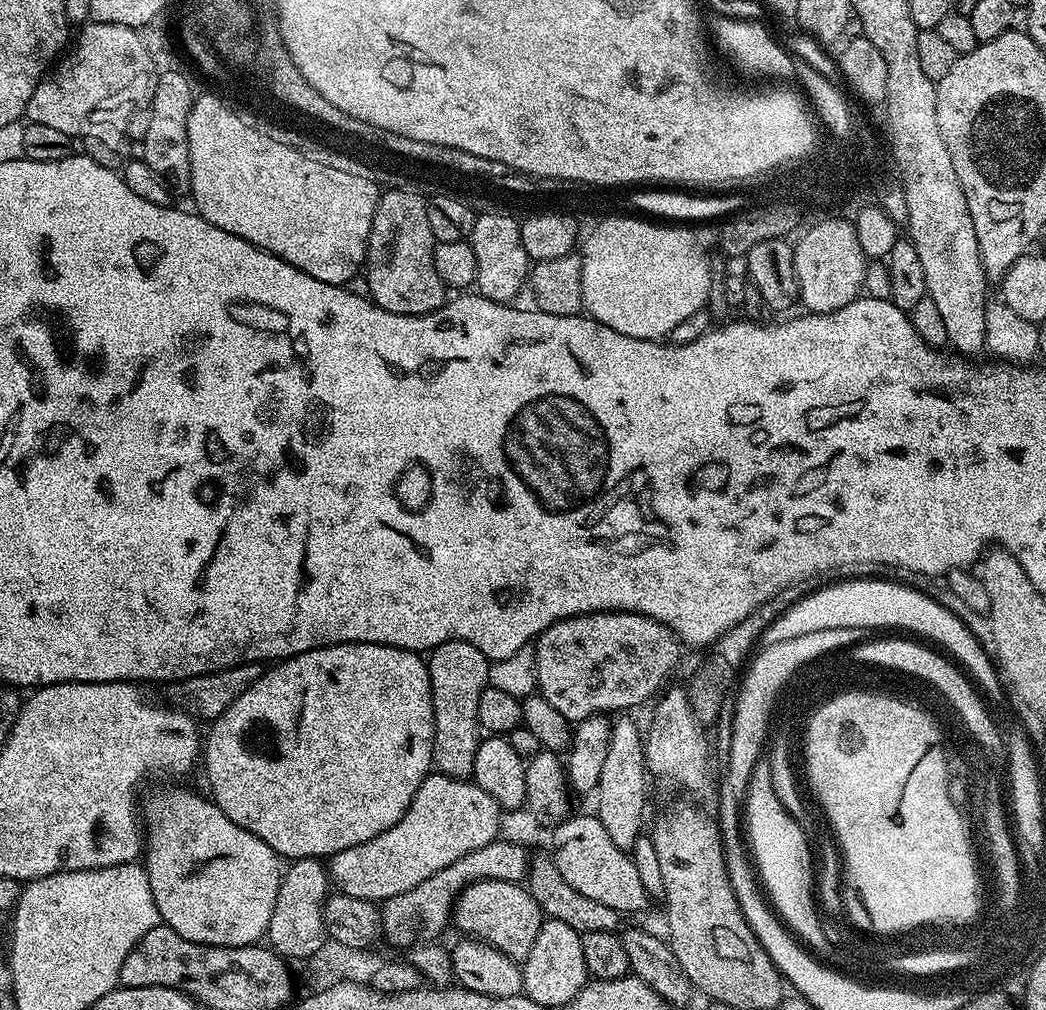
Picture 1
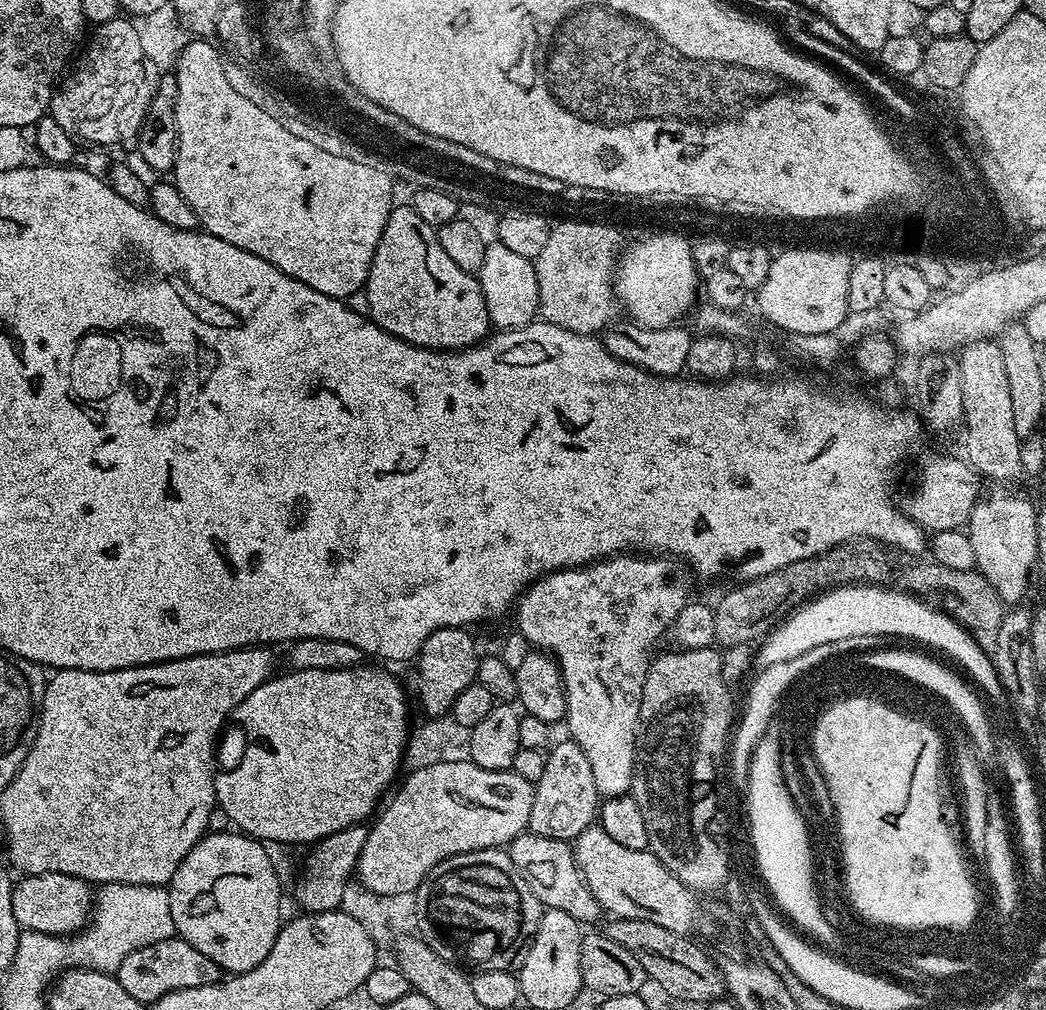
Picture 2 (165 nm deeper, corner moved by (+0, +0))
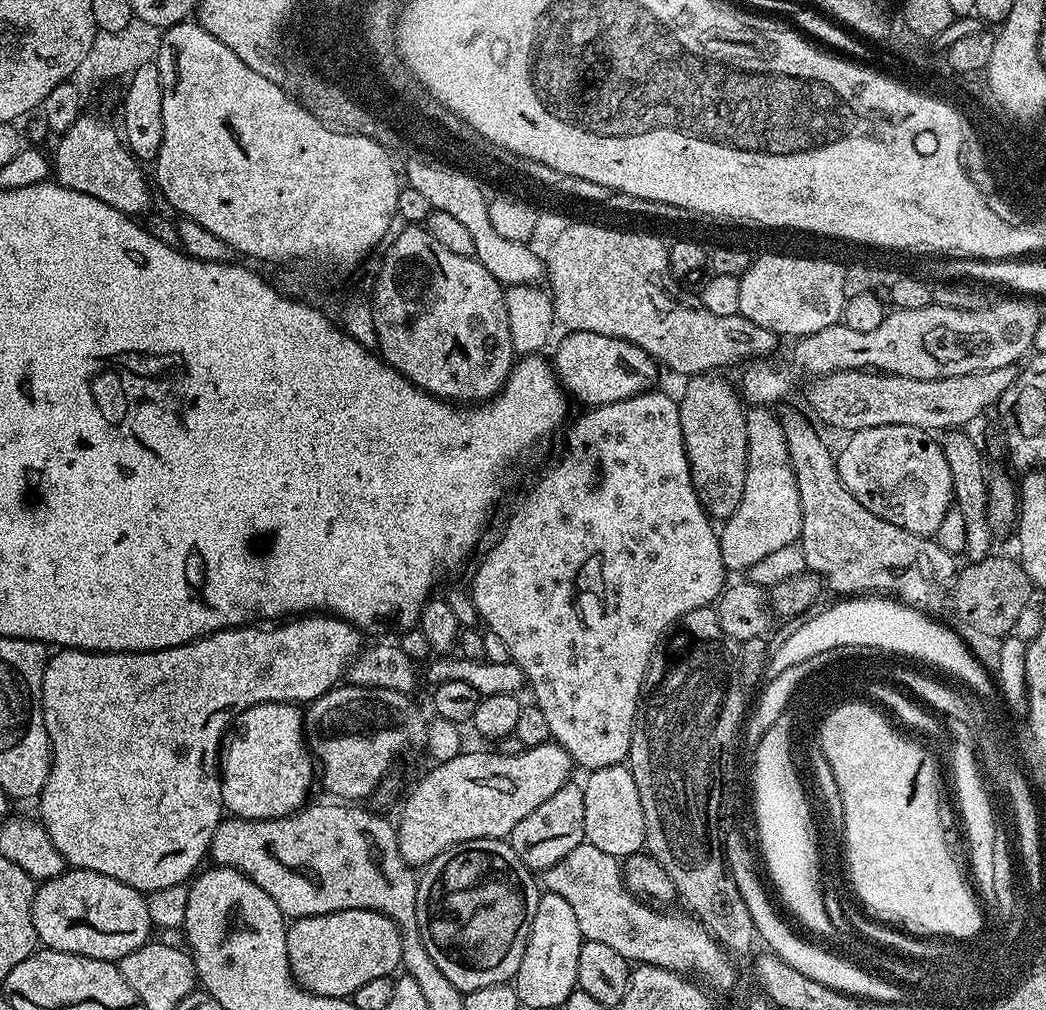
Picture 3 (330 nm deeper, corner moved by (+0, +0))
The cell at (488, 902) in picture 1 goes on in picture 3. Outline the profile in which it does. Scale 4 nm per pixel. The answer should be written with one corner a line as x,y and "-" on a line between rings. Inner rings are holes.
507,839
471,840
470,842
450,846
442,854
438,854
432,859
418,876
416,913
418,914
418,926
420,927
420,937
424,943
424,949
430,954
430,958
434,958
438,970
442,970
442,974
446,974
446,978
450,978
450,982
454,982
454,986
458,986
458,990
462,993
470,990
482,990
482,986
507,984
515,977
518,966
522,962
522,954
526,950
526,942
534,922
534,910
538,910
541,895
542,892
538,887
537,877
522,863
518,858
518,854
514,854
512,845

